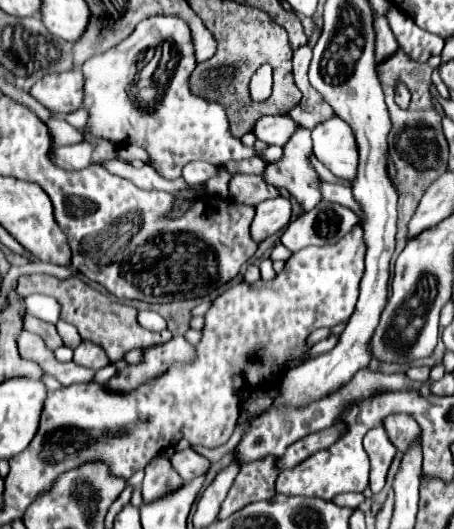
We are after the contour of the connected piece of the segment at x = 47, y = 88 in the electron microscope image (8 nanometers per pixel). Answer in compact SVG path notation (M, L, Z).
M64 71L50 73L42 77L30 91L30 95L40 101L54 115L68 115L82 105L84 97L84 79L82 71Z

